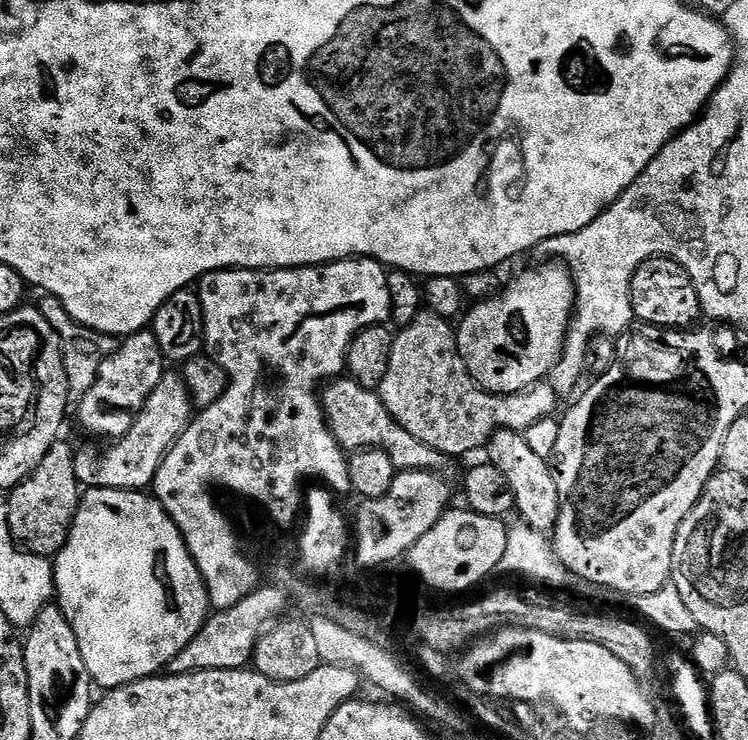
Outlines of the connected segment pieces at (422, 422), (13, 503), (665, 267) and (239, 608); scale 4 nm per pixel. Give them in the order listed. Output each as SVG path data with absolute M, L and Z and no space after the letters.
M422 310L412 324L403 325L395 333L389 369L378 391L392 417L402 426L406 426L406 430L410 430L414 438L422 438L426 446L434 446L434 450L441 452L445 458L464 456L467 452L478 451L479 448L481 451L499 428L525 433L536 422L555 417L558 412L558 397L548 382L535 384L526 392L507 394L497 394L480 387L458 350L453 321L444 320L437 312L431 310Z
M57 442L52 451L42 458L42 462L33 472L28 473L27 480L23 480L8 494L8 521L14 538L23 547L36 556L55 557L66 546L68 535L72 529L72 519L76 517L76 511L80 505L82 485L76 478L76 452L65 442Z
M652 256L638 266L634 278L631 279L631 306L633 317L644 324L652 324L660 328L684 330L691 327L698 318L701 319L700 299L697 288L689 276L689 272L678 261L668 256Z
M261 586L242 598L242 602L213 611L196 637L169 662L167 675L181 676L187 672L249 667L254 660L257 642L269 625L285 615L284 607L288 608L289 604L289 596L283 588Z

